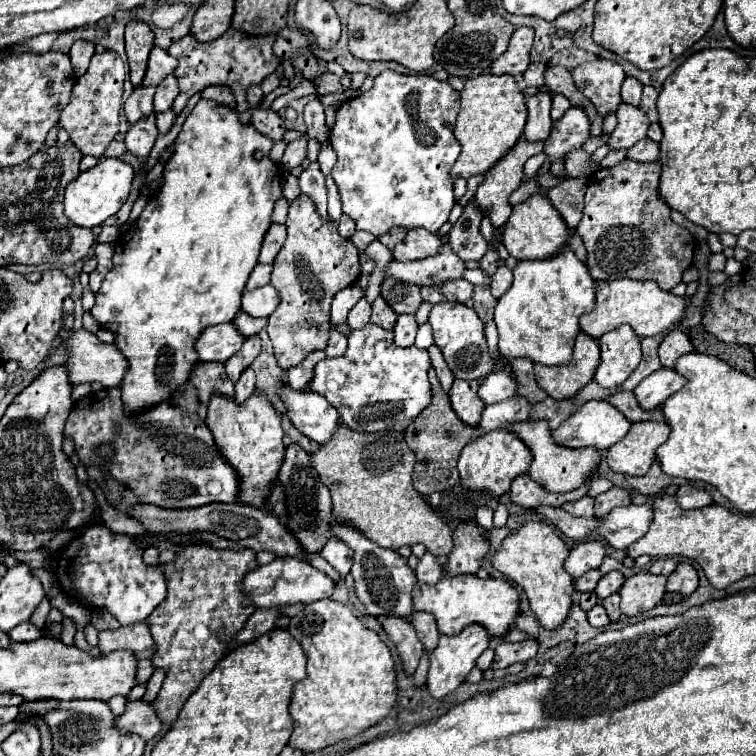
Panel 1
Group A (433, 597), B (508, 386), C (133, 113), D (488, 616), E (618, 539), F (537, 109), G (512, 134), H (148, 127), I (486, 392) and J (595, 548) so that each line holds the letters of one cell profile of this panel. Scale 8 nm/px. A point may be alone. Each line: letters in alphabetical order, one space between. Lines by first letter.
A D
B I
C
E
F
G
H
J

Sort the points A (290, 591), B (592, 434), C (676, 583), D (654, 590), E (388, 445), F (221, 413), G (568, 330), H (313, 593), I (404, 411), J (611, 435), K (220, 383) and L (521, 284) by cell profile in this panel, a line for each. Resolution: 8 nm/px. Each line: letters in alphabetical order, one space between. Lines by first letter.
A H
B J
C
D
E
F
G L
I
K

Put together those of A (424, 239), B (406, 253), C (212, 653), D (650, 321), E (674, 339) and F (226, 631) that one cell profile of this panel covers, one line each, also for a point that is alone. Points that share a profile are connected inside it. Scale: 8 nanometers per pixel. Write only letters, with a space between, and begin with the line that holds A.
A B
C F
D
E

